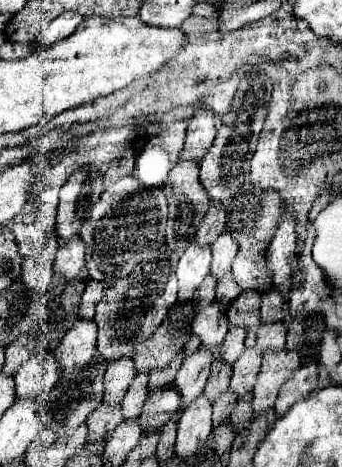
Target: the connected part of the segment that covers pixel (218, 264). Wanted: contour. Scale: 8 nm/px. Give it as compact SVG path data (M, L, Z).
M221 232L217 236L217 240L211 244L213 248L213 266L211 266L211 274L215 278L221 278L225 272L231 270L231 262L239 250L237 240L233 238L231 232Z

